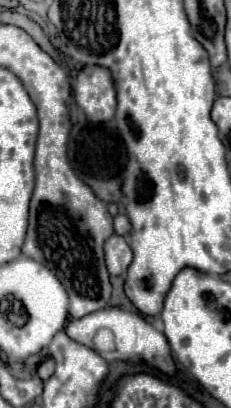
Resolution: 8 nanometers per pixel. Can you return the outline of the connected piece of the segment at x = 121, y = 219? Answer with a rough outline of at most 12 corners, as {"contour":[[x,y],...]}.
{"contour":[[126,215],[114,217],[114,231],[130,235],[132,225]]}

